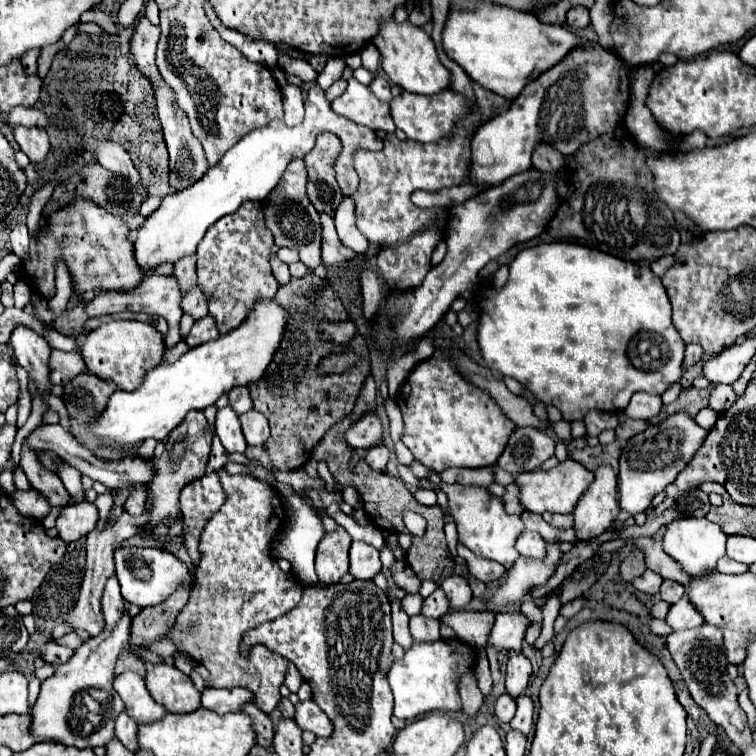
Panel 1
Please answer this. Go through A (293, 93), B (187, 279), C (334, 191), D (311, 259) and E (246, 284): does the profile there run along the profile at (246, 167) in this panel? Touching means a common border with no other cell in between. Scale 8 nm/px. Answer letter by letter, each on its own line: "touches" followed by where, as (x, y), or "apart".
A: touches (303, 116)
B: touches (184, 255)
C: touches (334, 159)
D: touches (281, 176)
E: touches (222, 217)

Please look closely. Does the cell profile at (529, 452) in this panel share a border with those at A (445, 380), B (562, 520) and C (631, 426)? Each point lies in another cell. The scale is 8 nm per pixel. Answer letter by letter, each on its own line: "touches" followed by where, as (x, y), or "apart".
A: touches (505, 446)
B: apart
C: apart

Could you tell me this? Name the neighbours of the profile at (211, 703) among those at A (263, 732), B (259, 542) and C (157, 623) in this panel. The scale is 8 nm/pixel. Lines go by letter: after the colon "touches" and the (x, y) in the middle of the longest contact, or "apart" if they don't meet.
A: touches (244, 703)
B: touches (233, 687)
C: apart

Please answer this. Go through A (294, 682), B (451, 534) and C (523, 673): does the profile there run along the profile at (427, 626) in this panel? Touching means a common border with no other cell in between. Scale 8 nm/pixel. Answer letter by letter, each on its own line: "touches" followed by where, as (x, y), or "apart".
A: apart
B: apart
C: apart

